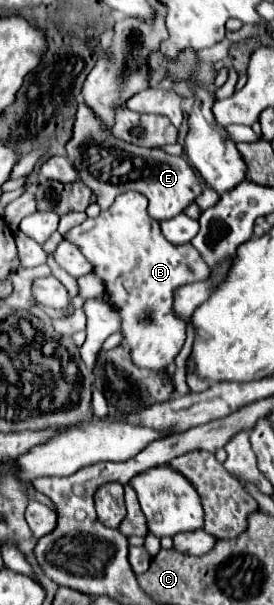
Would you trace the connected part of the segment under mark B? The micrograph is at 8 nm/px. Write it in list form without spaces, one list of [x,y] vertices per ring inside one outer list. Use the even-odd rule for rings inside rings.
[[[137,191],[121,193],[107,211],[71,229],[67,239],[83,251],[105,281],[103,297],[121,313],[121,331],[131,347],[133,363],[155,371],[169,367],[185,341],[185,323],[173,315],[173,291],[207,277],[207,265],[197,249],[191,243],[169,243],[159,223],[147,213],[145,195]]]

